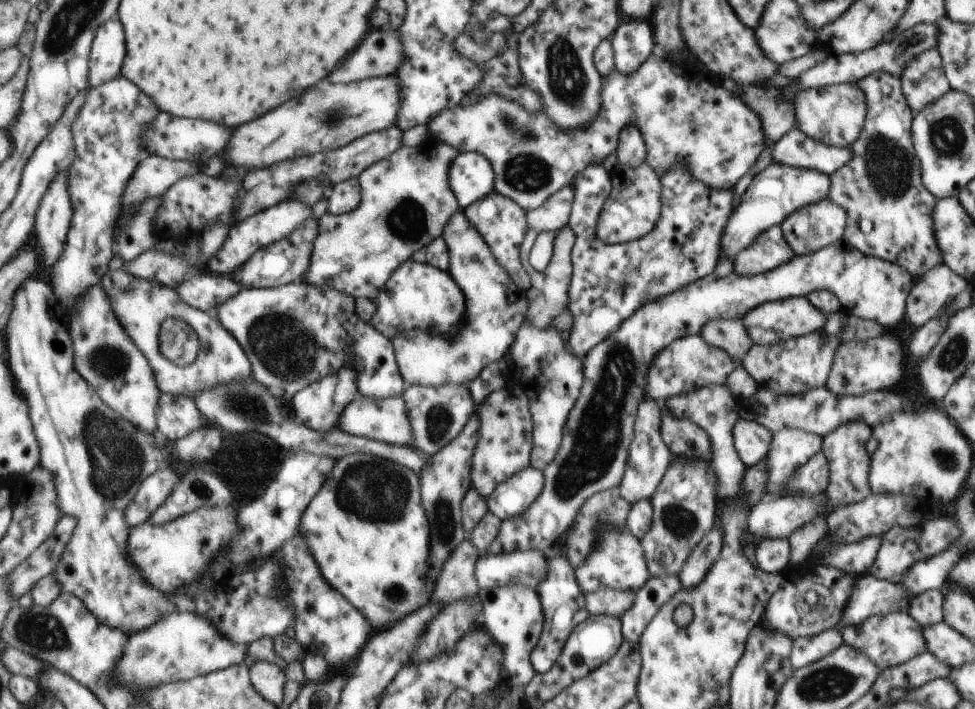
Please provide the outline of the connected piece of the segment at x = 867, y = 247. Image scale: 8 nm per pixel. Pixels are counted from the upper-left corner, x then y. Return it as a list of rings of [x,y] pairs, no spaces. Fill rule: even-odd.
[[[874,72],[854,82],[865,95],[866,116],[862,130],[850,148],[850,160],[829,175],[829,199],[838,202],[846,211],[846,228],[841,241],[863,255],[898,263],[918,279],[928,271],[943,264],[943,254],[935,238],[935,222],[932,221],[937,199],[926,189],[921,176],[921,166],[915,154],[911,138],[913,112],[903,95],[899,77],[886,72]]]

